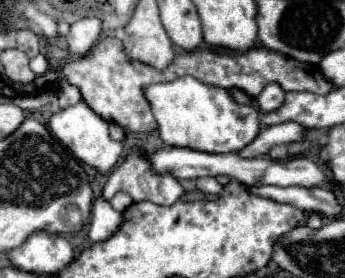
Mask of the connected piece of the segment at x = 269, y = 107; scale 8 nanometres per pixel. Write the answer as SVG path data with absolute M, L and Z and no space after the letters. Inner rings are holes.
M269 83L257 97L257 103L261 107L261 111L273 111L283 103L285 91L279 87L279 83Z

